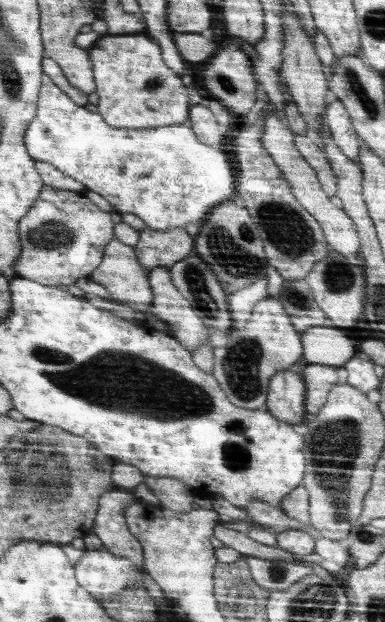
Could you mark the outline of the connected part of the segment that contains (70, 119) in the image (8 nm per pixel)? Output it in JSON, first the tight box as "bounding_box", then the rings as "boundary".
{"bounding_box":[25,78,234,230],"boundary":[[[42,78],[42,88],[40,88],[40,98],[37,101],[36,114],[28,125],[27,132],[25,132],[25,145],[27,146],[27,152],[33,161],[41,161],[49,163],[56,167],[64,174],[71,176],[74,180],[80,181],[86,188],[86,191],[93,190],[103,196],[112,206],[115,212],[119,212],[121,215],[130,213],[136,214],[140,220],[146,223],[146,226],[153,228],[154,230],[166,230],[168,228],[179,228],[184,226],[188,228],[188,224],[194,224],[197,222],[197,228],[199,222],[206,220],[206,216],[211,214],[211,210],[219,206],[221,202],[228,200],[234,192],[234,176],[232,176],[232,170],[230,170],[230,164],[224,156],[222,150],[207,146],[198,141],[194,131],[192,131],[191,121],[187,118],[184,122],[178,124],[171,124],[170,126],[151,126],[150,128],[116,128],[110,126],[104,122],[102,115],[99,111],[90,111],[85,106],[76,105],[50,78]]]}

